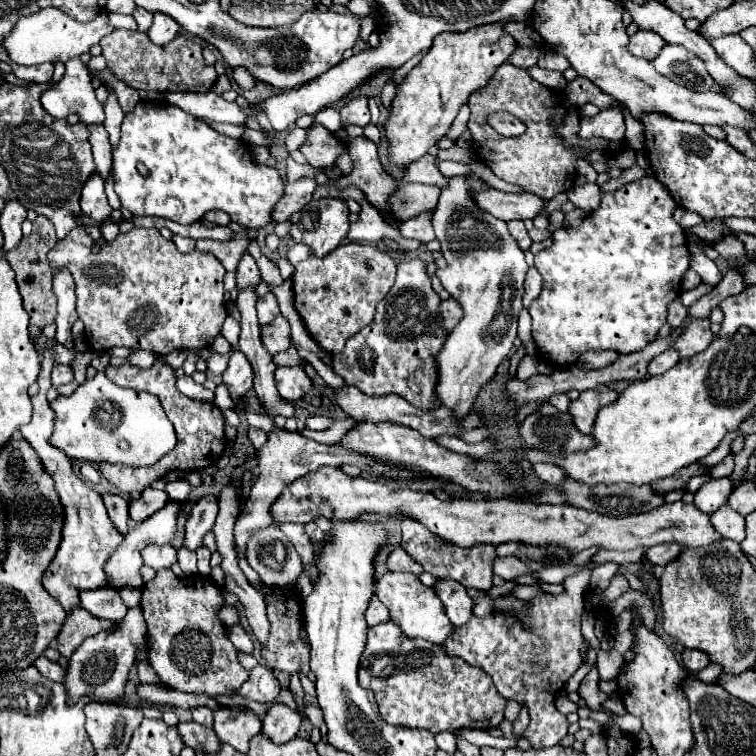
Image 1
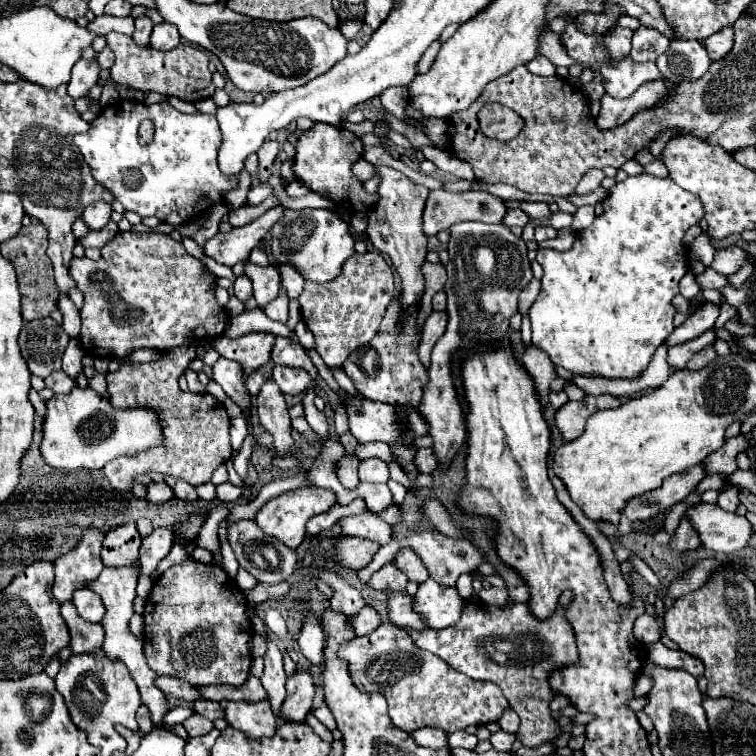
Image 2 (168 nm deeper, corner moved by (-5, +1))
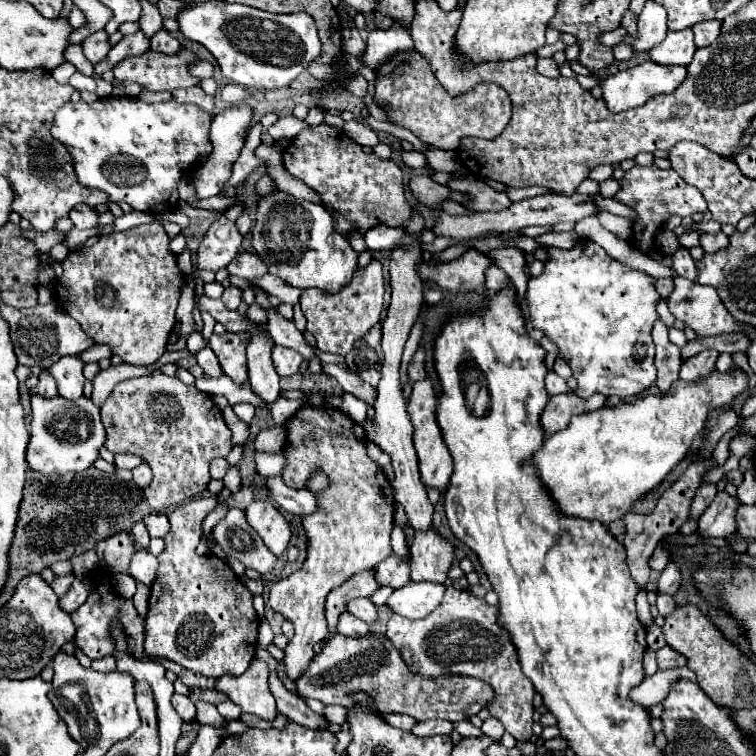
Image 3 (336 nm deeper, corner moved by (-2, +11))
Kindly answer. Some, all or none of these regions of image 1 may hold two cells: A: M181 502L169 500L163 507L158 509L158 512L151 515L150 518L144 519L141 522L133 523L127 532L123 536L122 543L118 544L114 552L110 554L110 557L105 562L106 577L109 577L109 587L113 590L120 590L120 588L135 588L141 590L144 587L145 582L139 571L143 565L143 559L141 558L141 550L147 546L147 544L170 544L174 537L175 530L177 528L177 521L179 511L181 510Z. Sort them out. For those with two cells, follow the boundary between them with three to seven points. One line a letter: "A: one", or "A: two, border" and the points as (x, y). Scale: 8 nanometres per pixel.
A: one

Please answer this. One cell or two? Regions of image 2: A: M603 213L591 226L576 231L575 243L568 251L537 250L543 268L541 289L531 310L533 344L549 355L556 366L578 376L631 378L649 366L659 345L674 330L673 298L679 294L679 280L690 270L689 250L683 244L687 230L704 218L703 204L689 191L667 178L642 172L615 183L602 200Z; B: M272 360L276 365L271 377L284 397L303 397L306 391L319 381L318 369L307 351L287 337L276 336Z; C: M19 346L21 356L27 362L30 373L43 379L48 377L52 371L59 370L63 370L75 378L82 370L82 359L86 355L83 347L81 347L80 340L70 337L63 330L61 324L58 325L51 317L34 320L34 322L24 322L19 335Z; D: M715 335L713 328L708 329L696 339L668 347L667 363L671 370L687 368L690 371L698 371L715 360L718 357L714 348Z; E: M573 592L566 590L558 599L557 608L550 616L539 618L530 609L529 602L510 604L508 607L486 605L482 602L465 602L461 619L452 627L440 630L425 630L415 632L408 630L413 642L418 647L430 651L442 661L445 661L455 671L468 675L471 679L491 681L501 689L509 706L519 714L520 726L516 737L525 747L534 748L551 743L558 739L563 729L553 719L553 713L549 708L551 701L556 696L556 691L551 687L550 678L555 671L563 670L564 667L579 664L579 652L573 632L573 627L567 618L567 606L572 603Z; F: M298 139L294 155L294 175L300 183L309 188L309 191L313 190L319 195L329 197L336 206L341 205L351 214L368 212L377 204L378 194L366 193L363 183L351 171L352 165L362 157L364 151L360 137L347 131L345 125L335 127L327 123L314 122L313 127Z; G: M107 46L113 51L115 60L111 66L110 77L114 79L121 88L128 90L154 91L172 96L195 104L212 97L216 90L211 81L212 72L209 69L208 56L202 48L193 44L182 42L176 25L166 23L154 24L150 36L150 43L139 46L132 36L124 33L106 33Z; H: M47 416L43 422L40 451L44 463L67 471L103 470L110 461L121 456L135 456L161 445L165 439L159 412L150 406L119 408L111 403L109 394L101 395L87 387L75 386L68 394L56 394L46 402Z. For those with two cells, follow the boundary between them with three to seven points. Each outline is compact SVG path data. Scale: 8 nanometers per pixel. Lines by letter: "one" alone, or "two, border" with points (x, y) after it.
A: one
B: two, border (276, 364), (302, 368), (316, 381)
C: two, border (70, 337), (63, 351), (62, 369)
D: two, border (713, 344), (706, 344), (697, 350), (688, 359), (685, 364), (686, 367)
E: one
F: one
G: two, border (182, 42), (168, 50), (149, 46)
H: one

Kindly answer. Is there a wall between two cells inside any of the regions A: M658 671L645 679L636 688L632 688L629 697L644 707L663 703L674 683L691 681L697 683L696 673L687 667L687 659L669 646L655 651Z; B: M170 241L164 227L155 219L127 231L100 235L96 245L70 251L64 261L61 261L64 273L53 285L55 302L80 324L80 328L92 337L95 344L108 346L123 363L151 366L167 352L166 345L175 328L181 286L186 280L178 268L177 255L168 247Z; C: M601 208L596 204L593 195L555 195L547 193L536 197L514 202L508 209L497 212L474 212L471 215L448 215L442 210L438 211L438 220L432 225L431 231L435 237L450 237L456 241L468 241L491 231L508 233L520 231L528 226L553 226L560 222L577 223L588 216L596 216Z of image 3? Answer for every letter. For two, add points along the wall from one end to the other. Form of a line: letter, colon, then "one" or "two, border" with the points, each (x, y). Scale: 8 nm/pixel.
A: two, border (686, 666), (672, 668), (659, 670)
B: one
C: one

